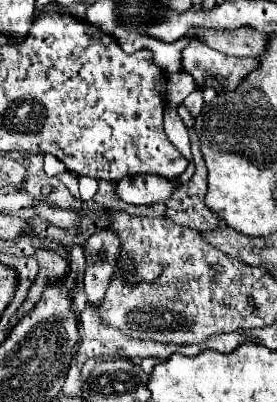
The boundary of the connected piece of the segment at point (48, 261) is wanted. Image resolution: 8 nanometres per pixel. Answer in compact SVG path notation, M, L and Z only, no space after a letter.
M39 249L39 251L35 253L35 257L37 257L37 263L39 263L39 273L37 273L37 277L33 279L33 285L31 285L31 289L29 289L29 293L27 293L25 303L17 309L17 319L21 319L29 309L33 309L33 307L41 301L41 295L43 295L45 287L49 287L49 285L53 285L55 281L63 279L63 277L67 275L67 271L69 271L67 259L63 259L63 257L61 257L59 253L55 253L55 251Z

